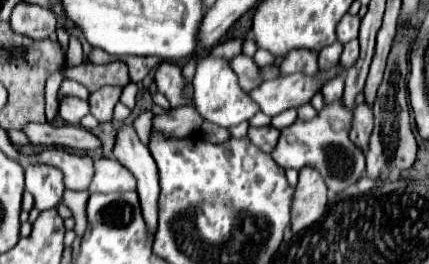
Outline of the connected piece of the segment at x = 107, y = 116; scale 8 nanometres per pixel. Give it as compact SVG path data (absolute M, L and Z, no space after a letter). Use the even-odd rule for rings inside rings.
M100 87L98 91L90 93L90 97L88 97L90 113L100 123L112 121L112 111L114 111L114 105L118 103L120 95L122 95L122 87Z

